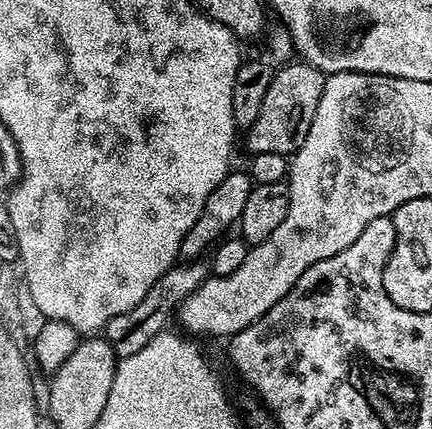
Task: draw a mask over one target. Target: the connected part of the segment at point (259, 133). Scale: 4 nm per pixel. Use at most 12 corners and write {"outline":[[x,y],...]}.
{"outline":[[274,69],[248,153],[290,157],[301,146],[325,73]]}

